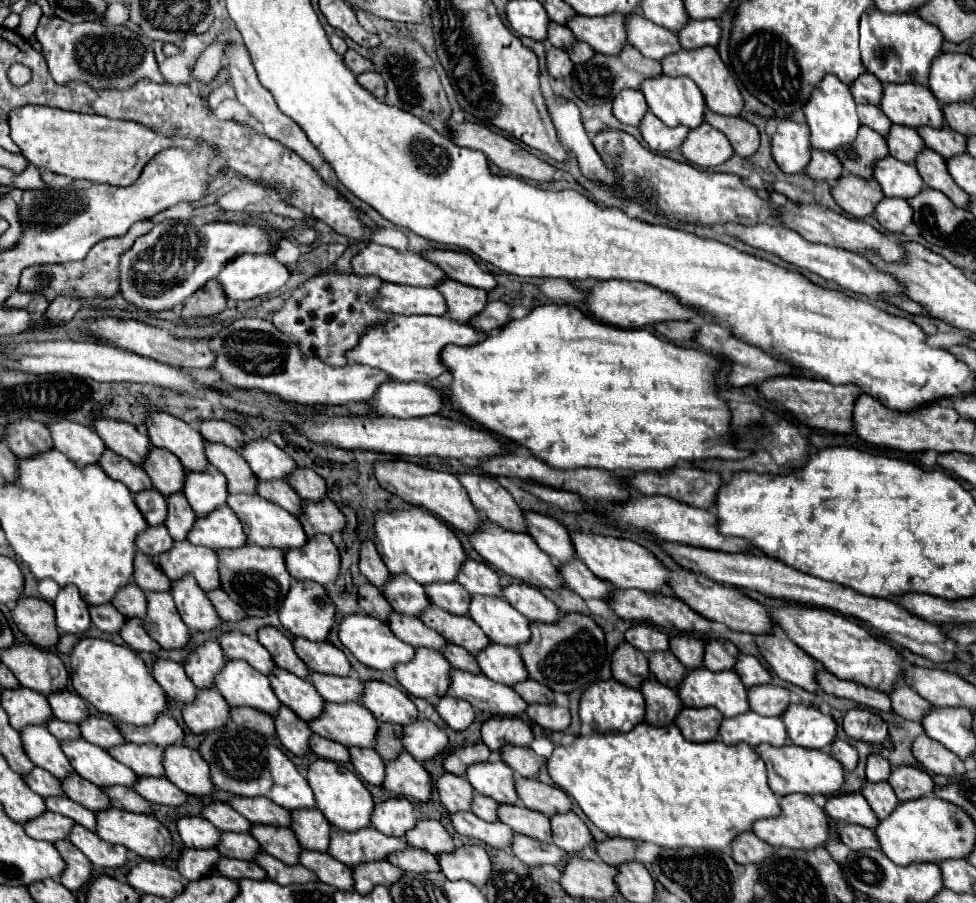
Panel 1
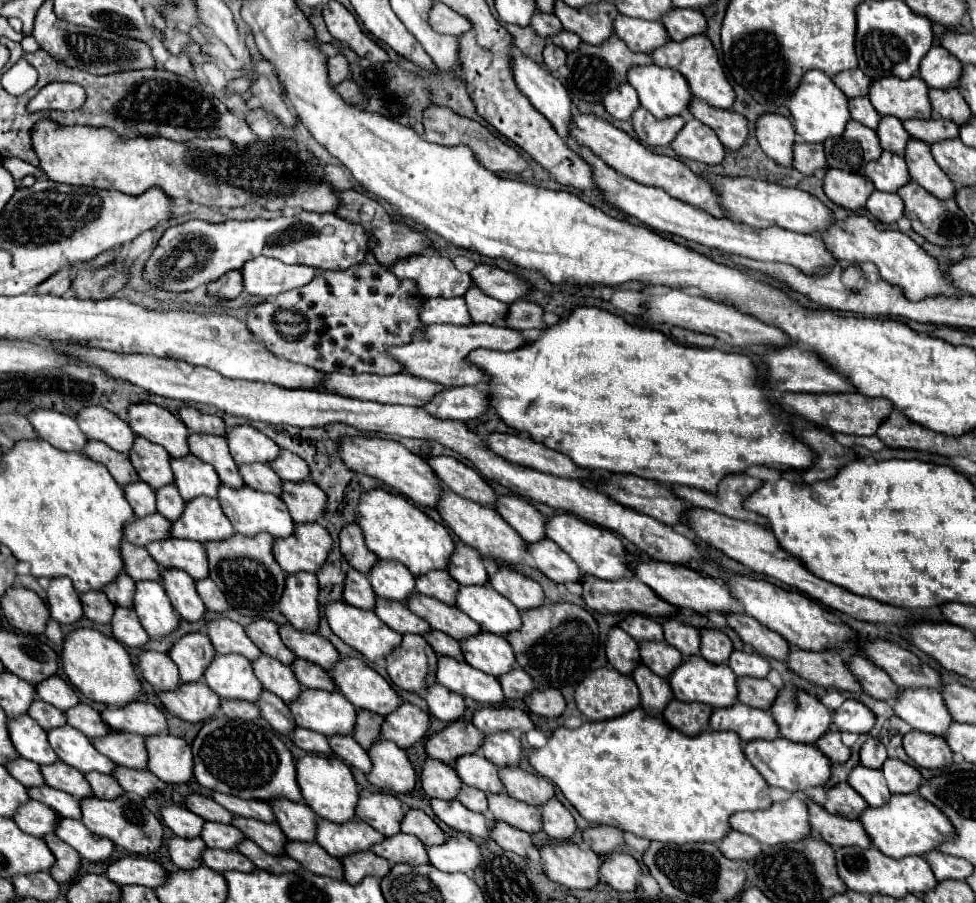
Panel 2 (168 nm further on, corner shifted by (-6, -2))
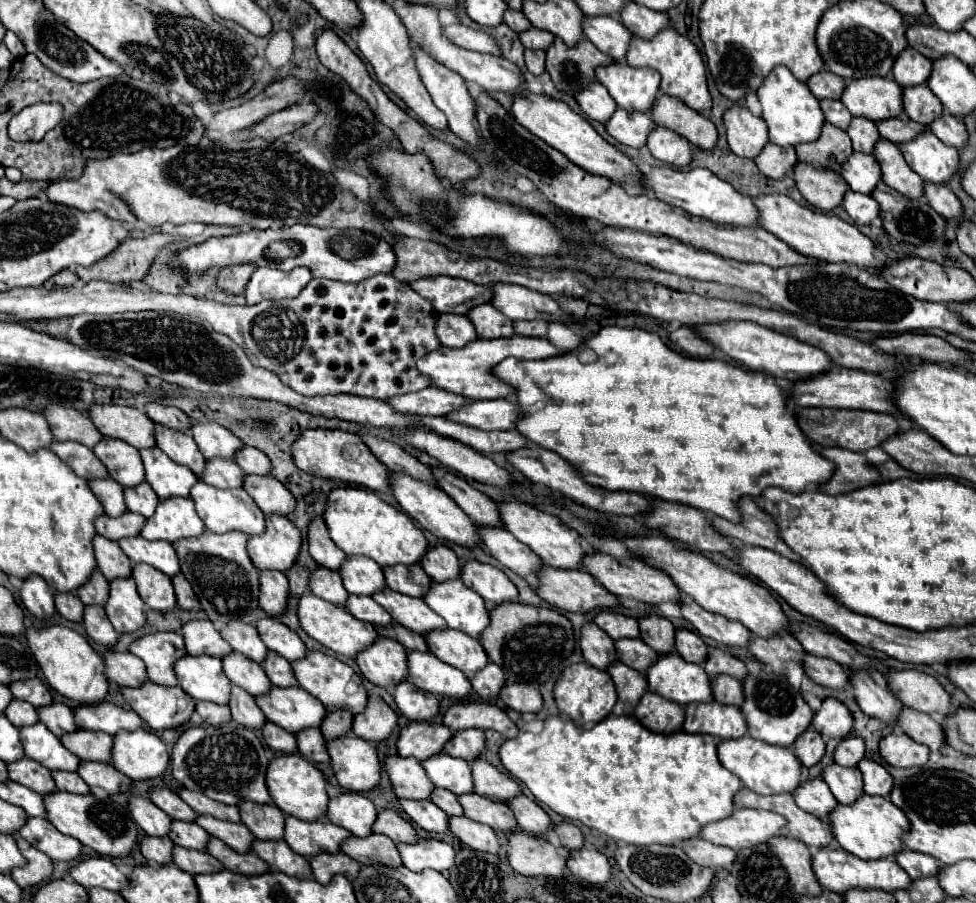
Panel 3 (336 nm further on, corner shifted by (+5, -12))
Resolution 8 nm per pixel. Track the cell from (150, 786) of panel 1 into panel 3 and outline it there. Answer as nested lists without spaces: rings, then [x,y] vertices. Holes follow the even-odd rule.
[[[81,761],[77,769],[79,777],[93,789],[99,787],[105,793],[125,793],[131,785],[131,779],[119,773],[113,765],[109,763],[95,763],[95,761]]]

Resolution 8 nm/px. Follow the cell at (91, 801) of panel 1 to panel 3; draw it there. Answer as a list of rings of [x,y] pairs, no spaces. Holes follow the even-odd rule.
[[[21,757],[21,761],[7,763],[7,771],[9,771],[11,781],[21,783],[21,785],[33,789],[35,793],[45,795],[45,793],[55,791],[55,781],[51,777],[51,771],[35,761],[31,761],[29,757]]]

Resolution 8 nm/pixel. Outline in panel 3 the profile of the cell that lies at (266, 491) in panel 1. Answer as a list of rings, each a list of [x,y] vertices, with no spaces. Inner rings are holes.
[[[205,461],[205,471],[201,473],[201,479],[207,485],[219,487],[219,489],[235,489],[243,487],[243,471],[235,461]]]

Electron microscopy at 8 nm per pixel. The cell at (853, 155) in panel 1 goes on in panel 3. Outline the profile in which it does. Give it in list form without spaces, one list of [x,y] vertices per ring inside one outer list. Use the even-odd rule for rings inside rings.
[[[825,123],[819,141],[797,145],[795,151],[799,161],[807,161],[817,169],[839,171],[841,165],[847,161],[847,157],[853,153],[853,147],[849,135],[843,129]]]

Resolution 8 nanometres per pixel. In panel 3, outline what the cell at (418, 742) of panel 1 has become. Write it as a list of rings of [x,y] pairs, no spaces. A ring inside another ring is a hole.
[[[369,695],[365,711],[353,715],[351,733],[367,741],[383,741],[391,735],[395,727],[397,727],[397,713],[381,697]]]

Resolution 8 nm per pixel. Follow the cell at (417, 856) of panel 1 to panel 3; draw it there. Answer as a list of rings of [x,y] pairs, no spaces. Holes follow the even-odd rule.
[[[367,835],[367,837],[347,837],[345,843],[341,845],[341,851],[361,865],[387,865],[387,867],[399,867],[401,857],[395,847],[395,843],[383,835]]]

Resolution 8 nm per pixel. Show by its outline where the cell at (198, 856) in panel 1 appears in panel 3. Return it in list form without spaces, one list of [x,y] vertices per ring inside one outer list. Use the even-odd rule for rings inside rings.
[[[143,835],[141,843],[139,843],[141,855],[149,861],[149,863],[157,863],[157,865],[165,865],[171,861],[171,851],[173,851],[173,841],[169,837],[151,837],[151,835]]]

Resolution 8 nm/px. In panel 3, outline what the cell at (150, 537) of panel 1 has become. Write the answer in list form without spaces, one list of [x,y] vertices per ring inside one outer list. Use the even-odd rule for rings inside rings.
[[[123,513],[123,517],[107,517],[101,515],[95,519],[95,529],[99,535],[111,539],[111,541],[119,541],[123,537],[135,537],[139,535],[141,527],[145,523],[145,517],[139,513]]]

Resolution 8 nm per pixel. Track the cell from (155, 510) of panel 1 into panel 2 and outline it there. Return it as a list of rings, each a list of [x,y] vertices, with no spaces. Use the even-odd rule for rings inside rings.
[[[132,483],[124,487],[126,491],[126,499],[132,505],[134,513],[138,517],[148,517],[156,513],[156,499],[154,499],[154,489],[148,483]]]

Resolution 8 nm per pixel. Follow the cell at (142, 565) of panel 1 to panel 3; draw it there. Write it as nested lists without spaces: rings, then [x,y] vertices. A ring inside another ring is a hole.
[[[101,535],[93,537],[93,549],[97,559],[97,569],[105,575],[105,579],[131,577],[131,561],[119,549],[119,543],[105,539]]]

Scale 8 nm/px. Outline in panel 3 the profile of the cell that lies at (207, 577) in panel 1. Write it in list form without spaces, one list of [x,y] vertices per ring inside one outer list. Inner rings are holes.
[[[139,535],[139,537],[125,537],[123,541],[119,541],[119,547],[131,561],[147,563],[169,577],[173,577],[179,571],[179,561],[169,541],[147,541]]]

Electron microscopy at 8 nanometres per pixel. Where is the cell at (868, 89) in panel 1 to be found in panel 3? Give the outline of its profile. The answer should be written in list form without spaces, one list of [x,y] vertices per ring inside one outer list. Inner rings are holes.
[[[819,71],[815,77],[807,79],[807,87],[817,99],[841,99],[845,81],[843,77],[835,77],[835,73]]]

